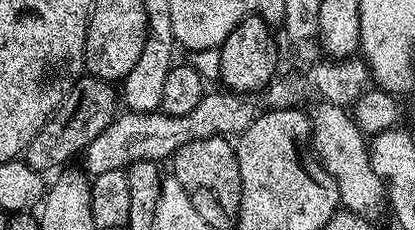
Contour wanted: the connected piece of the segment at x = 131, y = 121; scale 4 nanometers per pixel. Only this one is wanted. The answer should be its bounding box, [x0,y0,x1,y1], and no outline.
[82,91,259,178]

